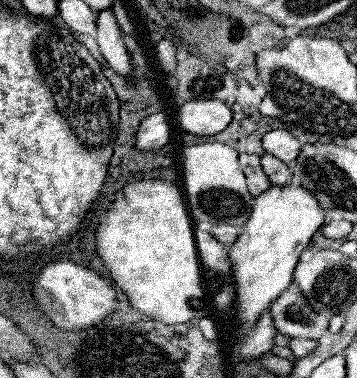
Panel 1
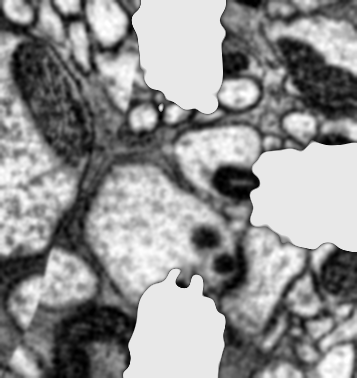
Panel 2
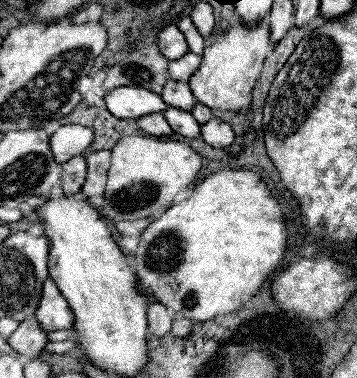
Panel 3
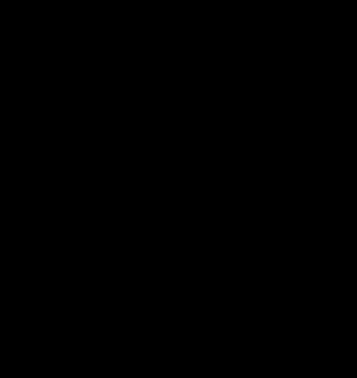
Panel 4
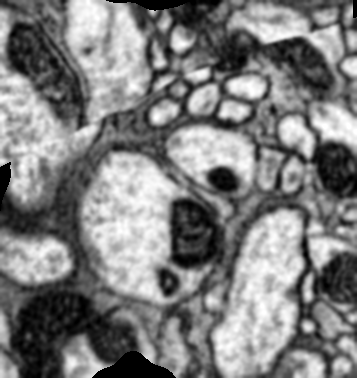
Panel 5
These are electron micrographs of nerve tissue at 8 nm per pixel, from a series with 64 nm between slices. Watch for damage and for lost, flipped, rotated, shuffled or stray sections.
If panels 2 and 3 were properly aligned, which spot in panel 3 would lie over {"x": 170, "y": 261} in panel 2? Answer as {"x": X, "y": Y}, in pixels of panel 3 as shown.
{"x": 194, "y": 270}

